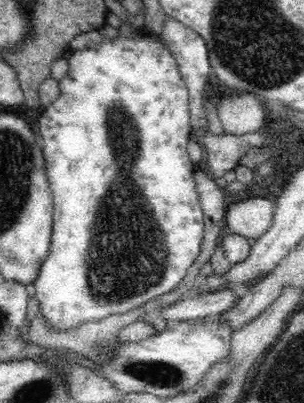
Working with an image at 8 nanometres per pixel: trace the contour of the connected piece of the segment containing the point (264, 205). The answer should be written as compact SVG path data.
M250 197L229 205L225 232L260 238L270 228L274 211L274 199L266 197Z

